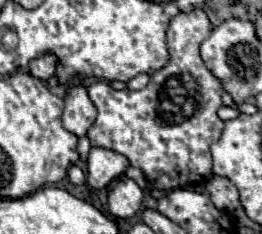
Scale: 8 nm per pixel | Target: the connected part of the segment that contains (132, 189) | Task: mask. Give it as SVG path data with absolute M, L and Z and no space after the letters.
M120 174L116 186L108 192L108 212L114 218L130 218L138 214L140 208L142 208L140 186L132 178Z

